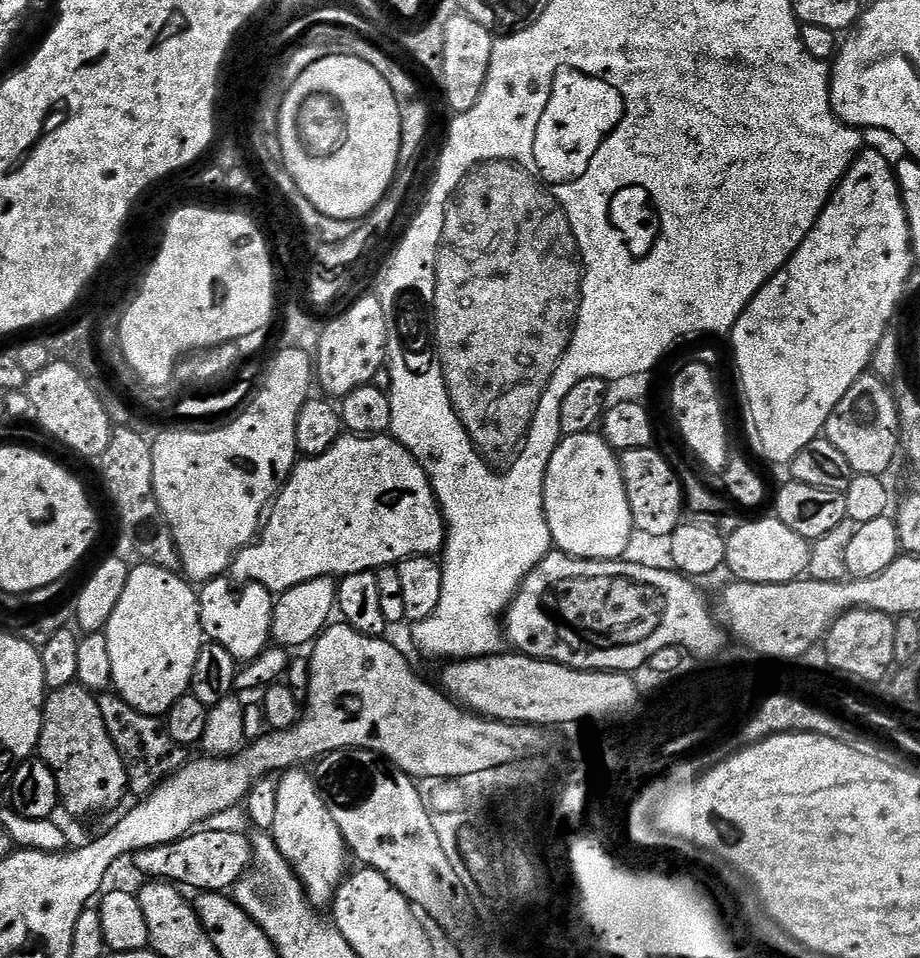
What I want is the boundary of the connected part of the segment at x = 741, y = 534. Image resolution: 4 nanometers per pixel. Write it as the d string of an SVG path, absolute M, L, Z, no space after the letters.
M769 518L769 520L752 520L741 528L736 528L727 537L728 549L726 550L726 568L732 571L737 581L745 584L785 584L791 580L801 579L808 571L810 562L810 541L802 538L802 534L794 534L790 526L786 526L781 520Z

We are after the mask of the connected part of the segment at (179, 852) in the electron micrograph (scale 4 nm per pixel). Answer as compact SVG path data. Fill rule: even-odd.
M202 828L170 844L147 848L132 854L130 863L136 871L150 880L171 882L193 892L219 892L231 889L251 867L251 839L232 830L206 830Z

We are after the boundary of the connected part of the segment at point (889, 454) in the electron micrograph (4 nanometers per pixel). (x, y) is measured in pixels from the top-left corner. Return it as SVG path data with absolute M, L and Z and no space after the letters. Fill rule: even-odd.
M875 374L858 377L854 386L842 394L842 402L834 406L823 435L850 462L855 475L883 477L901 451L900 419L891 387Z

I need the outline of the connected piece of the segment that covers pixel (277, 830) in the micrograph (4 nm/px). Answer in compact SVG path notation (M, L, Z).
M289 770L277 783L277 809L270 838L296 872L309 904L331 905L336 890L349 875L350 853L341 830L320 796L320 785L308 770Z

